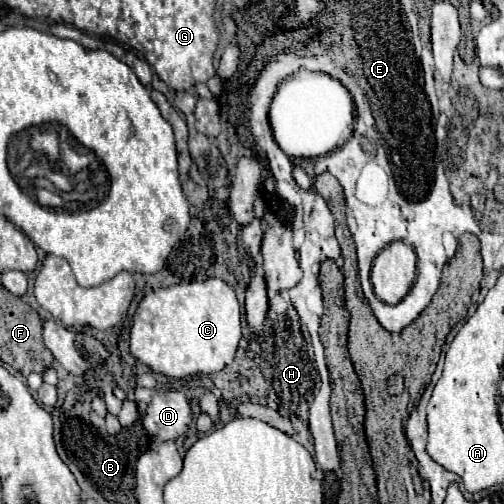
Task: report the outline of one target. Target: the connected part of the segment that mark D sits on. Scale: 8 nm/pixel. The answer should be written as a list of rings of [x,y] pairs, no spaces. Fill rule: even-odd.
[[[179,390],[157,392],[147,406],[143,428],[153,442],[167,442],[187,434],[191,424],[189,398]]]

